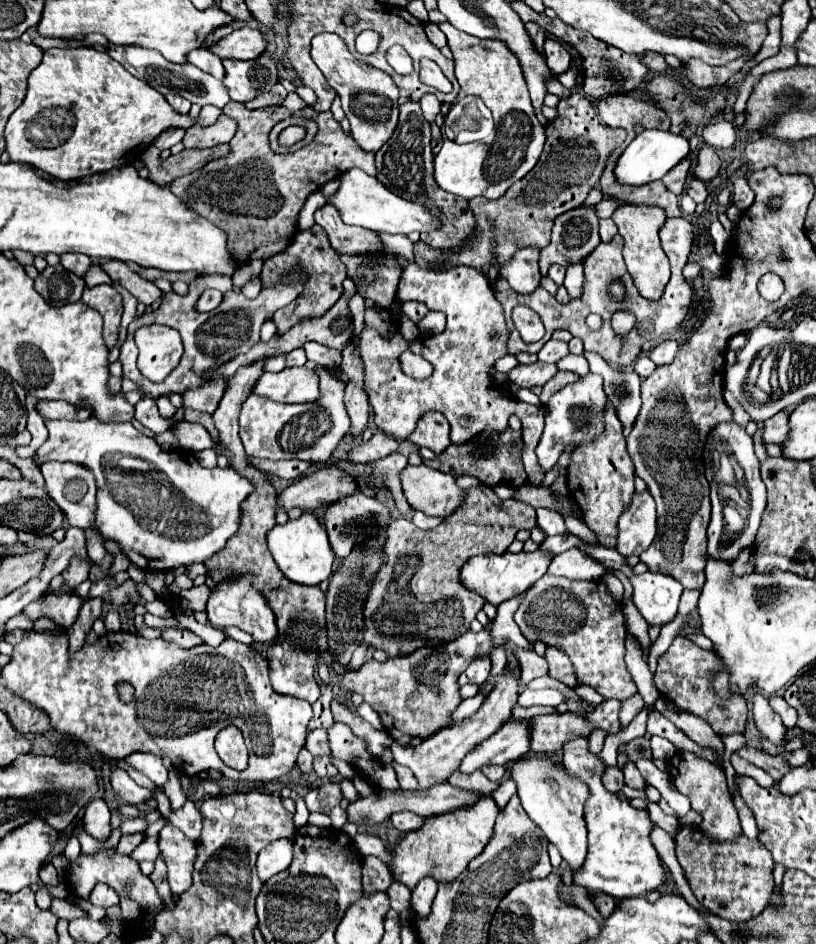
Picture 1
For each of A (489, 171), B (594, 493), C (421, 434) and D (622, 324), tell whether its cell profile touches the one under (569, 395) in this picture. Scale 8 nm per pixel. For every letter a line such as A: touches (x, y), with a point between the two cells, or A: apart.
A: apart
B: touches (602, 430)
C: apart
D: apart

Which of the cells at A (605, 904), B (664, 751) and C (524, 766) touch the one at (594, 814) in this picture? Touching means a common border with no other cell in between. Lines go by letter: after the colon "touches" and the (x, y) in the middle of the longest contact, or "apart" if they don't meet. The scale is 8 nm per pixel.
A: touches (606, 894)
B: apart
C: touches (583, 815)

